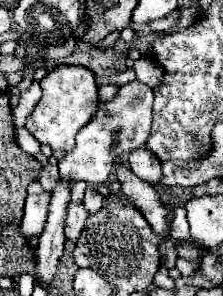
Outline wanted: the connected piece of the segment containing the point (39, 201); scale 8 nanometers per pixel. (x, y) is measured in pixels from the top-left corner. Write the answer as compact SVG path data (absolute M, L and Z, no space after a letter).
M49 193L27 197L25 215L23 215L21 225L19 225L19 231L21 231L23 237L43 233L43 225L47 223L47 203L49 203L49 199L51 199Z

